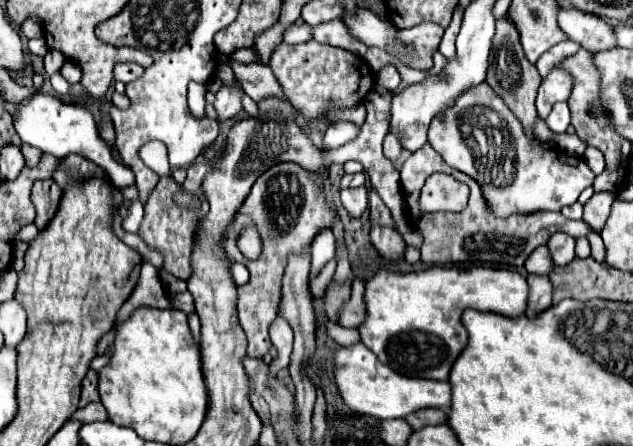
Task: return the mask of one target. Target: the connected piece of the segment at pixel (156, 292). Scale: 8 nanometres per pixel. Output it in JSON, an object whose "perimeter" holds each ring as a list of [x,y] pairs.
{"perimeter":[[[142,261],[142,271],[140,271],[140,279],[132,291],[132,295],[126,299],[126,303],[120,307],[118,317],[116,317],[116,325],[126,321],[138,307],[158,307],[158,309],[168,309],[172,307],[170,301],[164,297],[164,287],[158,279],[156,267],[150,261]]]}

